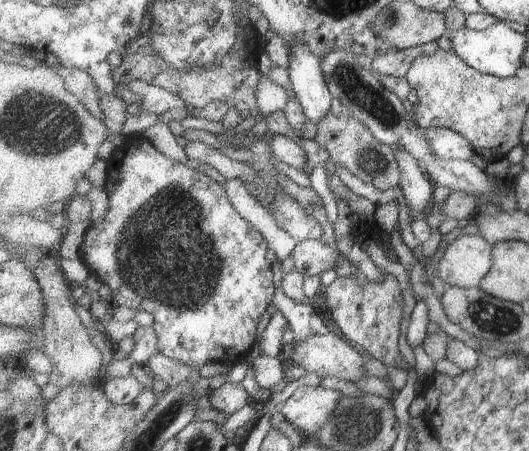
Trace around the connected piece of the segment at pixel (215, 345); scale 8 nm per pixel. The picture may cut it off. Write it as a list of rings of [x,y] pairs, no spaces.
[[[142,135],[132,136],[131,139],[129,137],[119,139],[117,149],[108,162],[108,166],[110,166],[108,176],[111,179],[107,180],[104,186],[109,198],[108,210],[106,210],[107,213],[102,222],[93,224],[86,232],[81,249],[83,262],[98,280],[108,285],[112,291],[111,302],[113,305],[129,307],[136,311],[144,310],[153,315],[153,326],[159,339],[159,350],[162,355],[198,368],[210,362],[233,366],[244,361],[255,348],[261,317],[266,313],[266,308],[273,304],[275,298],[274,272],[272,272],[272,264],[266,260],[269,249],[268,242],[234,209],[222,184],[204,172],[166,158]]]

